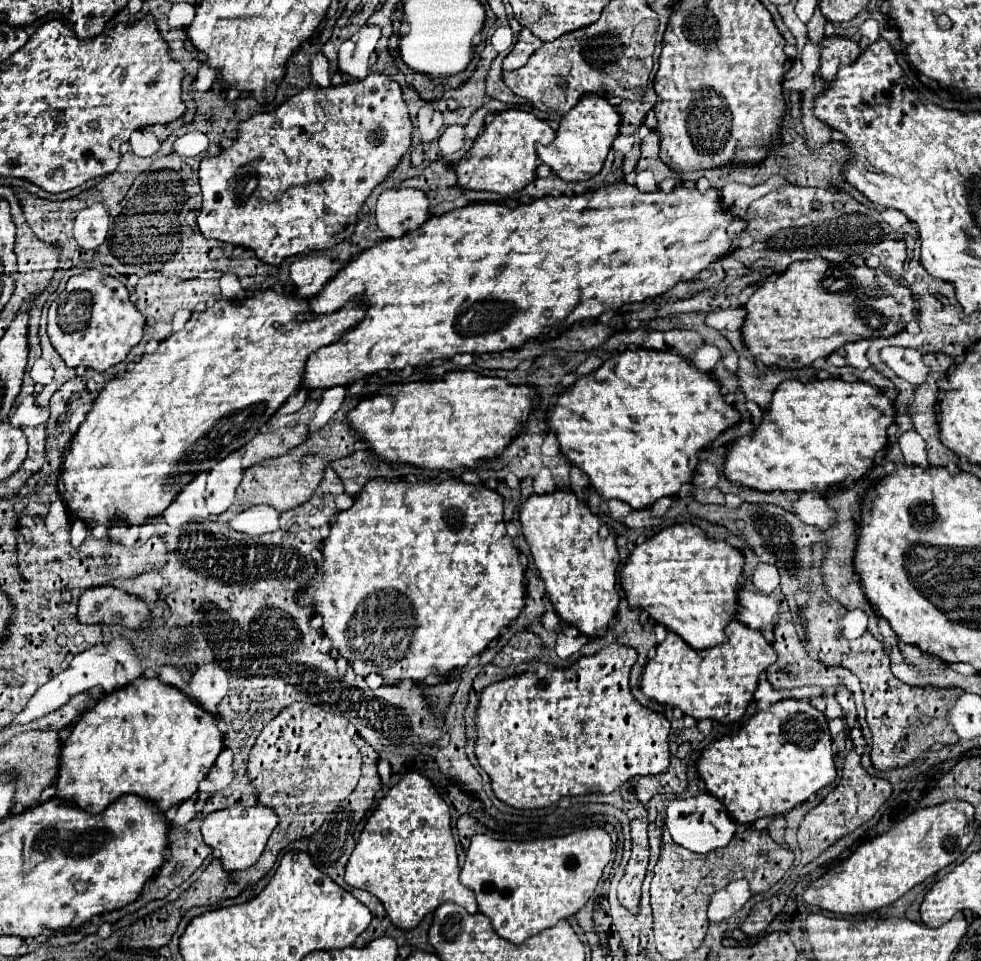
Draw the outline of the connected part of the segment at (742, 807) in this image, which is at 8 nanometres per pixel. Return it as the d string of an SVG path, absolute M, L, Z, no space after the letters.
M782 699L766 711L758 711L736 737L714 741L698 761L698 773L706 783L708 793L720 799L736 823L752 823L760 817L784 815L810 795L836 779L836 765L832 755L832 737L828 733L828 719L810 703L798 699Z

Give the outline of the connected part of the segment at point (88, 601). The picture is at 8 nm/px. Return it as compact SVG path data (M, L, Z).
M104 585L86 589L78 601L80 623L124 623L126 627L144 627L148 607L138 597L116 587Z

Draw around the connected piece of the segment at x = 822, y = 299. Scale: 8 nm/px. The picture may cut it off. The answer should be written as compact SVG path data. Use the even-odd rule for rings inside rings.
M810 259L810 261L794 261L784 273L780 273L774 281L762 283L754 295L744 305L746 317L742 325L742 337L746 343L744 355L762 365L776 363L778 367L808 367L820 357L828 357L850 341L866 339L866 337L890 337L906 327L908 321L914 319L914 299L908 287L898 285L892 277L888 277L882 269L872 271L862 265L856 267L848 261L830 263L826 259Z

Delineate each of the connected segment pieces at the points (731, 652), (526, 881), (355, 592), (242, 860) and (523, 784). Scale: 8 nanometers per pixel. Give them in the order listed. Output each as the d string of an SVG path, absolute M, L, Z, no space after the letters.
M738 621L730 622L724 632L727 636L725 643L700 651L692 649L680 635L668 633L664 643L656 647L656 655L644 667L640 683L644 695L658 703L678 707L696 721L738 721L752 701L760 673L776 661L776 651L760 631Z
M600 827L578 829L564 837L546 837L534 841L498 841L488 835L474 835L466 851L466 863L460 871L460 881L476 893L478 911L490 917L492 929L500 937L518 945L526 937L532 937L580 911L594 893L610 859L612 841L610 835Z
M372 479L354 499L354 505L346 511L340 511L336 521L332 523L330 535L324 539L322 545L324 565L322 565L322 581L310 581L306 591L298 597L302 605L314 605L314 611L324 617L324 633L332 639L332 647L338 649L342 657L346 657L358 675L368 673L386 673L390 671L392 679L412 679L422 681L430 673L434 675L448 675L454 669L462 669L470 657L482 653L490 641L494 641L500 631L520 615L524 607L524 567L520 561L520 553L514 547L514 539L506 533L506 523L502 517L502 497L486 491L484 487L474 487L462 481L442 481L442 483L428 483L428 481L382 481Z
M260 803L254 807L238 805L238 807L230 807L206 815L202 821L202 837L206 845L220 851L220 863L226 871L238 871L238 869L248 869L250 865L256 863L276 823L278 823L276 813Z
M614 643L564 669L536 663L526 673L492 683L482 691L476 711L478 741L474 753L500 801L516 809L550 807L564 796L609 794L636 775L656 775L668 769L670 721L640 705L630 693L628 677L634 661L636 651L632 647Z

